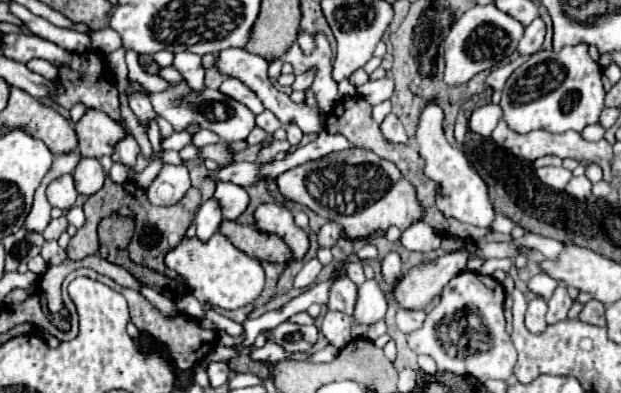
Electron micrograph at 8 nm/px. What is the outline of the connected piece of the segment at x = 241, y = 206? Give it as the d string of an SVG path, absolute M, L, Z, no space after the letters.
M219 182L217 184L215 200L219 202L219 208L221 208L225 220L237 220L249 204L247 192L241 186L233 186L229 182Z

